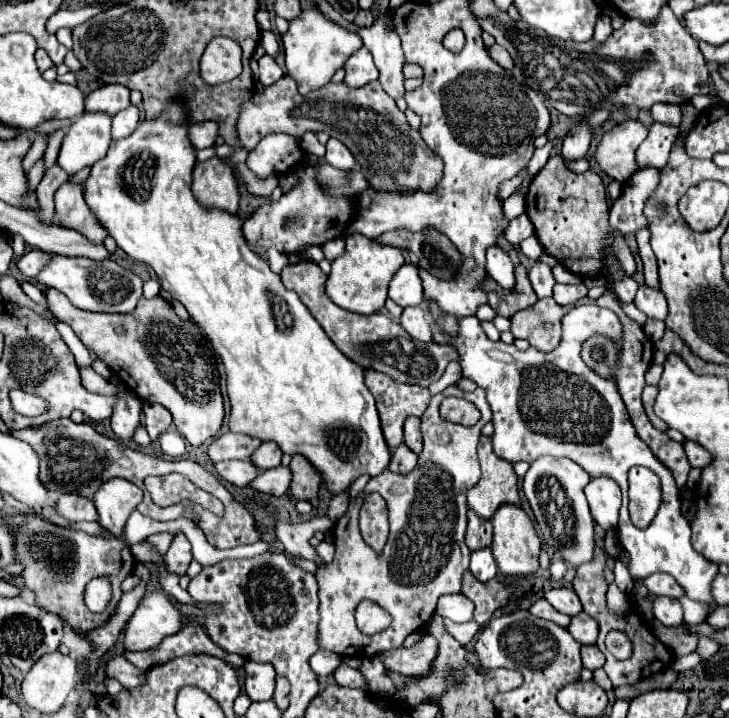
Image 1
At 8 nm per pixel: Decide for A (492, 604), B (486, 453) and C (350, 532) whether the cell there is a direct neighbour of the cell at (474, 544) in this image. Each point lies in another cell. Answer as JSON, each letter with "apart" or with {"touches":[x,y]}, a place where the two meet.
{"A":"apart","B":{"touches":[478,515]},"C":{"touches":[465,533]}}

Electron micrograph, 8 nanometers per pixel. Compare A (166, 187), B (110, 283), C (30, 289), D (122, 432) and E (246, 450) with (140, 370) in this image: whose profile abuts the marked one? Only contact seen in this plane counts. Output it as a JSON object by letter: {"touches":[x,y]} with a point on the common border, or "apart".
{"A":{"touches":[206,337]},"B":{"touches":[89,309]},"C":{"touches":[45,298]},"D":{"touches":[133,395]},"E":{"touches":[210,439]}}

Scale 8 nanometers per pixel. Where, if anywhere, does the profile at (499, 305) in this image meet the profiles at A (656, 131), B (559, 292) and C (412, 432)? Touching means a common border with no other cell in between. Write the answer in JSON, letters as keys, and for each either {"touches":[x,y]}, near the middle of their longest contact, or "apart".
{"A":"apart","B":"apart","C":"apart"}

